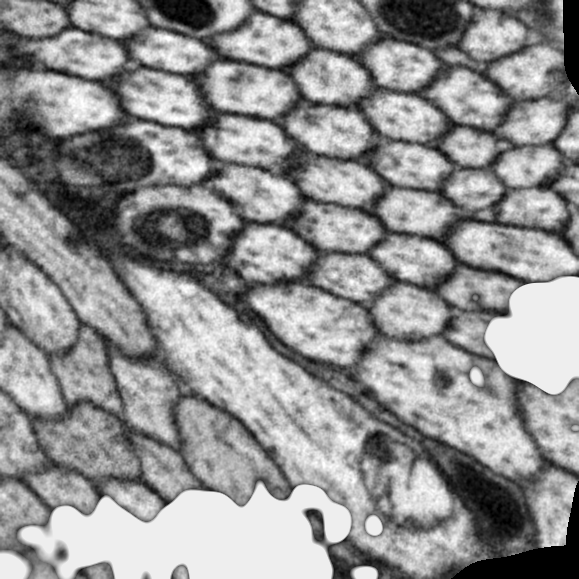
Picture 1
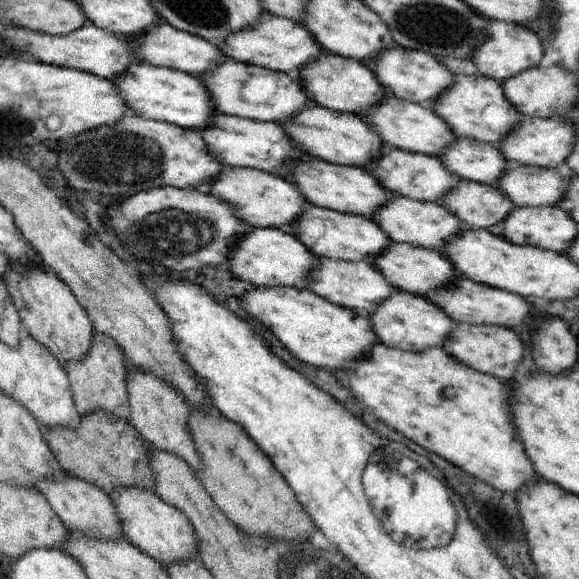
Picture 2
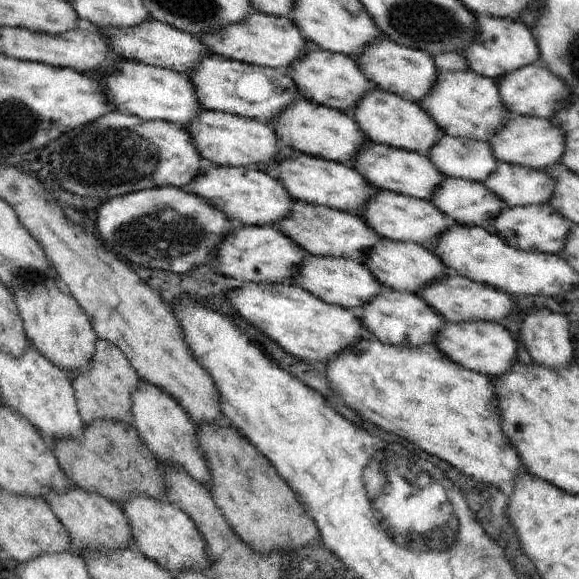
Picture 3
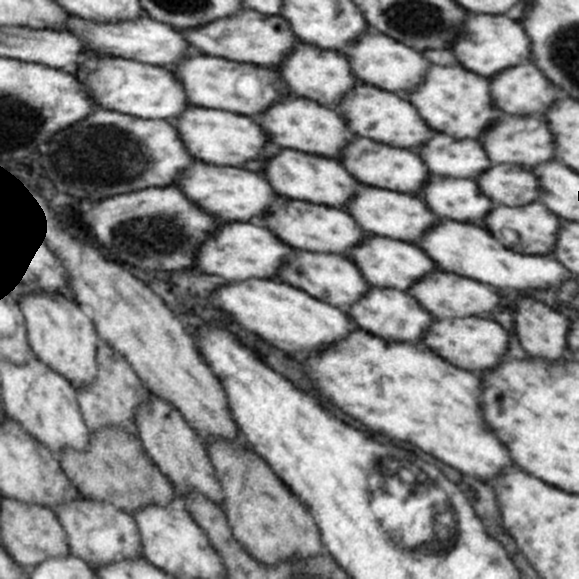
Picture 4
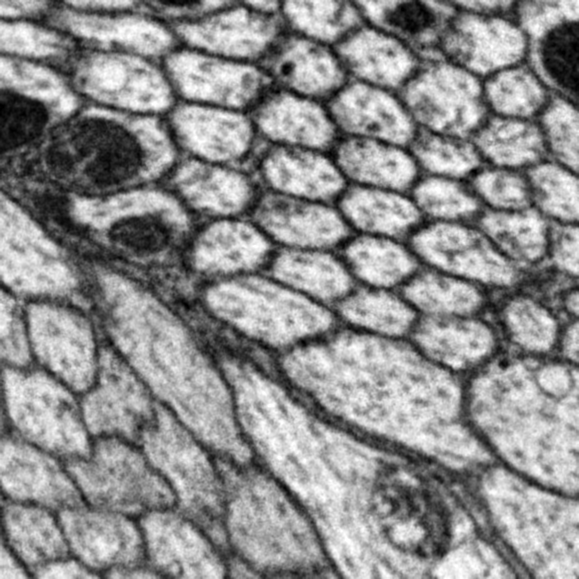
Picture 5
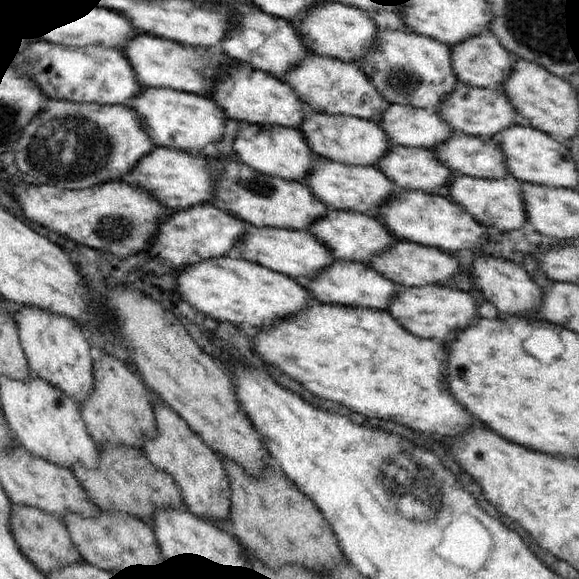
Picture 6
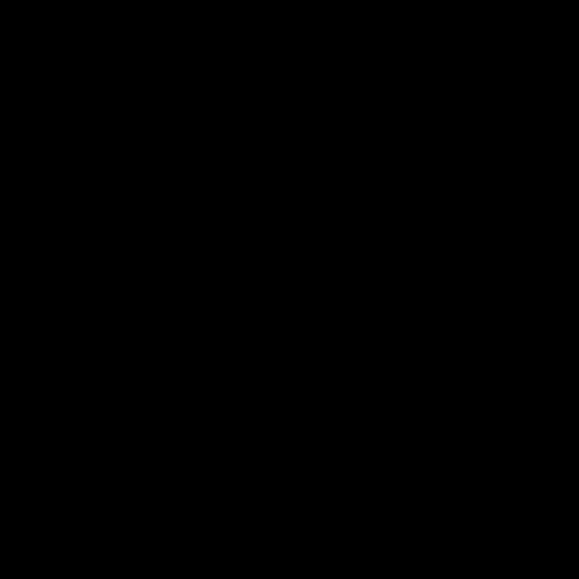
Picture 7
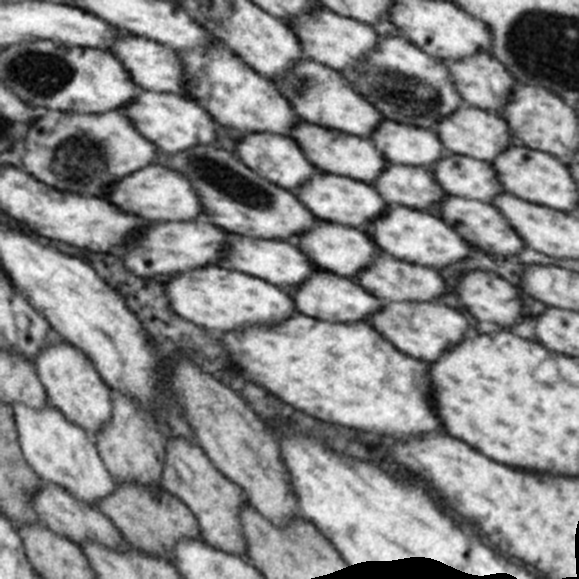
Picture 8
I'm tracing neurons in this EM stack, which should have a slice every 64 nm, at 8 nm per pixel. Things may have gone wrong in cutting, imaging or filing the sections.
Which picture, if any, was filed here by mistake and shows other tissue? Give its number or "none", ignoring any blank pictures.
none

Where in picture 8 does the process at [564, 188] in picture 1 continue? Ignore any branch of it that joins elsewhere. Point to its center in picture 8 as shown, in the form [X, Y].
[538, 177]

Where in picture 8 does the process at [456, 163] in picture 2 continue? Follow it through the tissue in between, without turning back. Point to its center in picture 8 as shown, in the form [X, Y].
[398, 143]

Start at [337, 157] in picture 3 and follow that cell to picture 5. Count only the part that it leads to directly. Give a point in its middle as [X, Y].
[285, 118]

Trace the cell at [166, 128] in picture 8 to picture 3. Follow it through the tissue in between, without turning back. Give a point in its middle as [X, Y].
[225, 140]

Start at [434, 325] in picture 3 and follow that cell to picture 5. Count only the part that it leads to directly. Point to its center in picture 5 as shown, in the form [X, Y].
[381, 312]

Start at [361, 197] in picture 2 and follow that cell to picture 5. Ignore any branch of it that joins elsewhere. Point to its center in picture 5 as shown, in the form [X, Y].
[308, 175]

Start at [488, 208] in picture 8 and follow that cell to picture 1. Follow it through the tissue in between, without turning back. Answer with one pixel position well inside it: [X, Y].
[541, 208]

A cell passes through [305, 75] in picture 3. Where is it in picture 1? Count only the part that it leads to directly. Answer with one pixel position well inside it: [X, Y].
[329, 79]

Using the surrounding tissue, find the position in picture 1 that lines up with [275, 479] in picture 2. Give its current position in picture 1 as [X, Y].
[272, 472]

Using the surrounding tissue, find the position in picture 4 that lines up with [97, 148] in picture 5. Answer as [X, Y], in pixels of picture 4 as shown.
[95, 151]

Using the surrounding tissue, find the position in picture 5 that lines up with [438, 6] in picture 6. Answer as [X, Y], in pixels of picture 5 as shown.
[466, 34]

